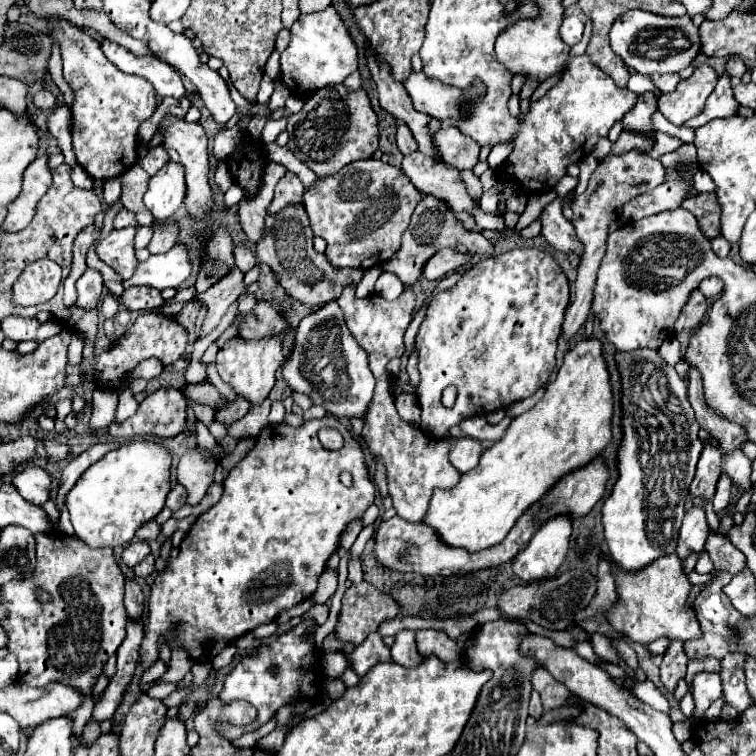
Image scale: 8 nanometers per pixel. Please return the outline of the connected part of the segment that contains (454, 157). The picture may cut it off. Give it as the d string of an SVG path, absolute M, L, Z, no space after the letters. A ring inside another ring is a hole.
M441 127L437 133L433 133L433 143L437 149L437 159L441 159L445 165L453 165L457 169L475 167L479 145L471 137L459 133L457 127Z

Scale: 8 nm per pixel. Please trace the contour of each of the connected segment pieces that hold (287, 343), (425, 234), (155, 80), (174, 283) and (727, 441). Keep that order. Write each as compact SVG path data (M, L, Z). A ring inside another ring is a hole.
M259 301L255 305L253 313L247 315L241 325L235 319L235 325L239 329L239 335L247 341L283 335L283 355L285 355L285 359L289 359L289 355L295 347L295 331L289 327L289 323L285 323L279 317L279 313L267 301Z
M423 197L411 217L409 229L403 235L403 245L399 249L399 253L395 253L395 257L391 257L391 261L385 261L383 269L395 273L405 287L413 287L423 271L423 265L443 247L457 247L457 245L465 245L473 255L491 255L495 245L491 241L487 241L481 233L473 233L467 231L451 213L451 209L447 209L447 205L443 205L443 201L435 201L435 197Z
M107 39L103 41L101 49L103 49L105 57L119 71L123 71L127 75L141 75L149 83L153 83L159 99L163 99L163 97L173 97L173 99L185 97L185 87L183 87L179 75L165 61L161 61L157 57L135 57L133 53L127 53L127 49L123 49L121 45L115 45Z
M175 245L167 253L151 255L147 261L139 263L133 277L123 281L123 285L125 287L147 285L159 291L167 287L179 289L183 281L189 277L189 273L191 273L191 265L189 265L187 249L185 245Z
M689 367L689 403L695 411L697 423L701 425L701 429L709 431L709 437L719 445L721 453L731 453L733 449L741 447L741 443L747 441L747 433L741 425L729 421L727 417L711 411L705 403L705 395L703 395L703 383L701 383L701 373L695 367Z

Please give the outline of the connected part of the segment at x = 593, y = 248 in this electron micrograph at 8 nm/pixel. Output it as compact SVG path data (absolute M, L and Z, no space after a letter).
M629 151L619 157L605 157L599 163L599 167L595 169L595 173L591 175L587 191L575 199L573 227L577 231L579 241L585 245L585 253L579 263L579 273L577 273L577 281L575 281L575 297L573 297L573 303L569 305L569 309L565 313L565 321L563 321L565 341L569 341L583 327L583 323L589 315L591 301L593 301L595 275L597 275L599 263L601 263L601 259L605 255L605 247L607 247L609 223L621 215L619 209L623 207L623 203L631 201L631 197L637 197L639 193L647 193L647 191L655 189L657 185L663 183L663 179L665 179L665 167L661 165L661 161L655 161L647 155L643 155L641 151Z

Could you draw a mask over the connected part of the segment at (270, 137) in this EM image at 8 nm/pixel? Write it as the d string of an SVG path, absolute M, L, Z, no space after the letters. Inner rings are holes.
M290 113L279 119L279 120L269 120L263 128L262 140L264 144L272 143L275 138L284 130L286 130L287 121L290 117Z

